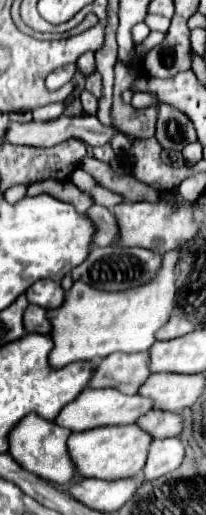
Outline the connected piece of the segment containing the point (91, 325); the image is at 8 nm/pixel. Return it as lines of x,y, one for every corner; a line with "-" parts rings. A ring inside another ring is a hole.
179,248
169,250
163,256
163,268
157,278
141,288
131,288
125,292
99,292
89,284
75,280
71,296
67,292
61,308
49,310
47,318
51,320
51,338
53,350
49,352
51,368
63,368
65,364
87,360
97,362
113,352
145,352
155,342
155,332
169,320
175,308
175,264
179,260
-
55,318
55,324
53,324

